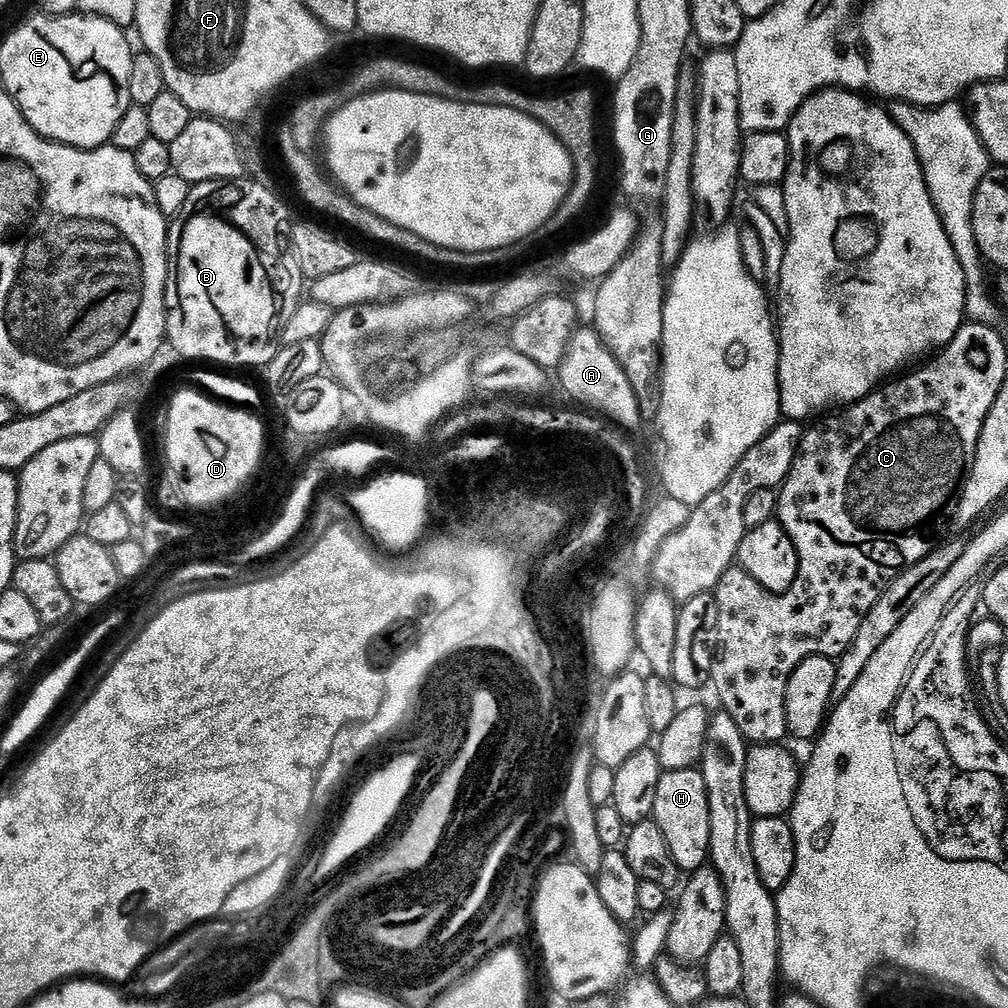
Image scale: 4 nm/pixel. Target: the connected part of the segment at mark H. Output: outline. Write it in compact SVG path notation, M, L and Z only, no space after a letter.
M699 767L665 772L661 776L651 819L662 830L666 846L670 846L670 854L674 854L674 862L678 862L681 873L697 872L709 863L710 802L704 774Z

